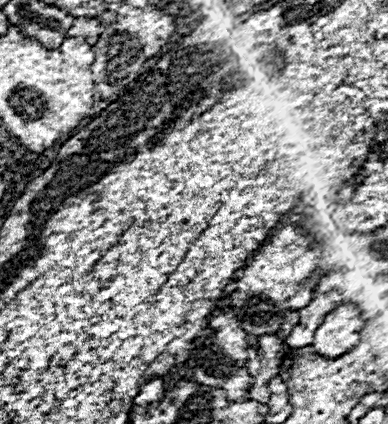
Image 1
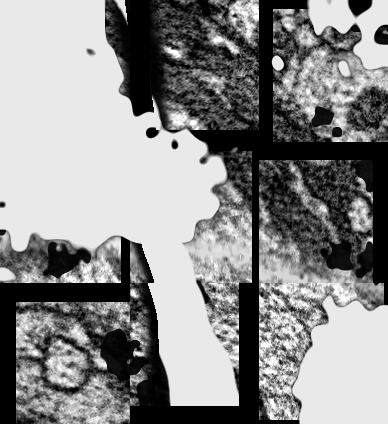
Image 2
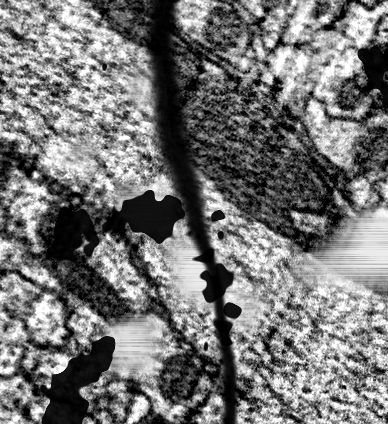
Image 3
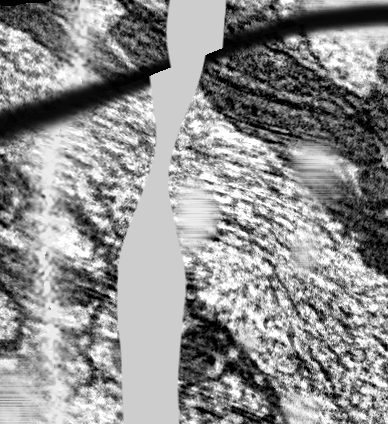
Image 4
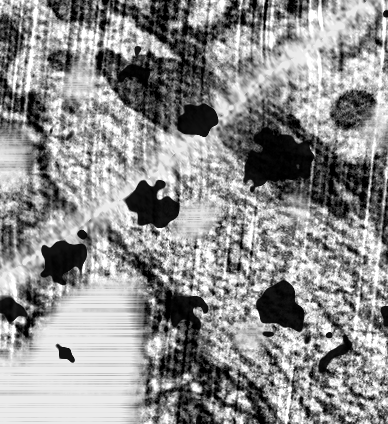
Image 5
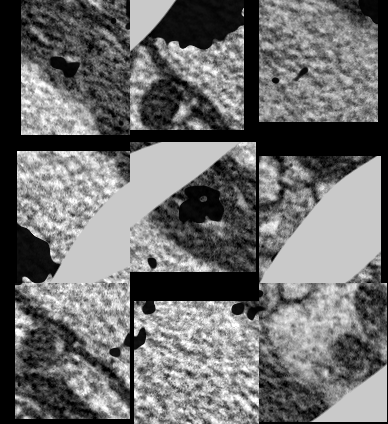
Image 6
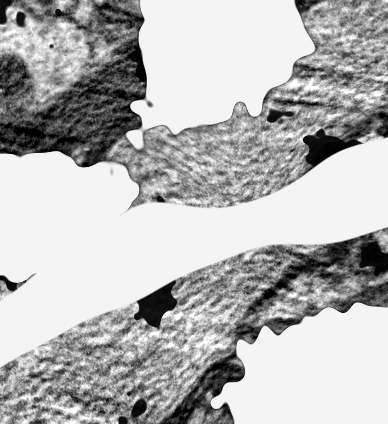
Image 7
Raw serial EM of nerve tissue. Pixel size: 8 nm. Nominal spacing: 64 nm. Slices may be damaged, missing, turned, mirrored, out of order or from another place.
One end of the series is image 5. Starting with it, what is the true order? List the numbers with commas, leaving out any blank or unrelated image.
5, 1, 2, 7, 4, 6, 3

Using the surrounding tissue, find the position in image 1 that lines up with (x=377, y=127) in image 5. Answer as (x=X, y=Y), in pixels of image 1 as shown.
(x=9, y=122)

